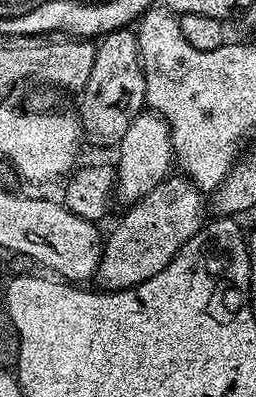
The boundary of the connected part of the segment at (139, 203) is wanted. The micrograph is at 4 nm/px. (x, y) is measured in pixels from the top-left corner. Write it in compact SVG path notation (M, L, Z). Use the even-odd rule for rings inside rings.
M172 174L145 198L136 200L126 209L127 213L119 220L119 225L106 237L103 257L97 266L93 280L100 289L117 292L121 288L132 288L153 274L161 274L169 262L197 234L205 223L205 196L191 179L182 174Z

